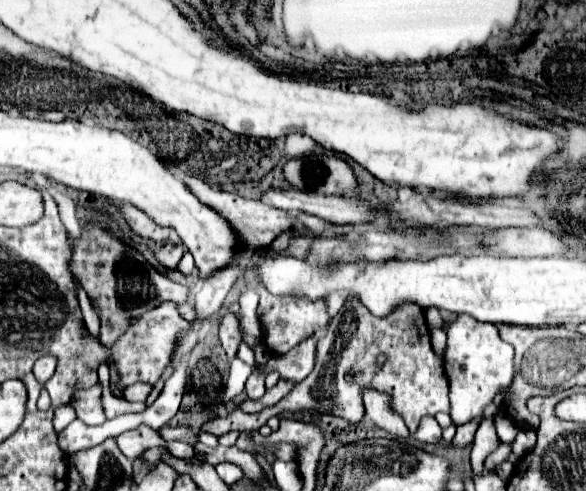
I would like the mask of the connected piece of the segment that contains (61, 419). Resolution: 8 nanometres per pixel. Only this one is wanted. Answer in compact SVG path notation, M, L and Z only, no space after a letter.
M70 404L58 406L56 412L54 412L54 430L62 432L74 418L76 418L76 412L74 412L74 408Z

